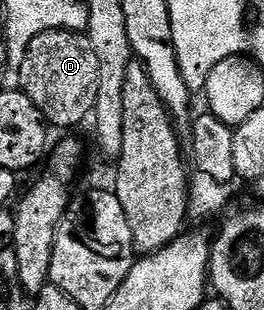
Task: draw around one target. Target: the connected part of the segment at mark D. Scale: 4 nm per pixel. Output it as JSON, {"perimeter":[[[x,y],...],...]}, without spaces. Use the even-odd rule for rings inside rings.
{"perimeter":[[[55,28],[54,30],[46,30],[42,34],[38,34],[32,39],[30,46],[26,46],[26,58],[22,58],[19,91],[24,92],[26,98],[30,98],[30,102],[34,102],[34,106],[38,106],[38,110],[44,115],[45,120],[48,121],[53,129],[76,128],[87,116],[89,119],[95,113],[96,103],[98,102],[98,78],[102,78],[102,70],[98,70],[98,53],[94,50],[90,38],[84,32],[71,32],[65,28]]]}

